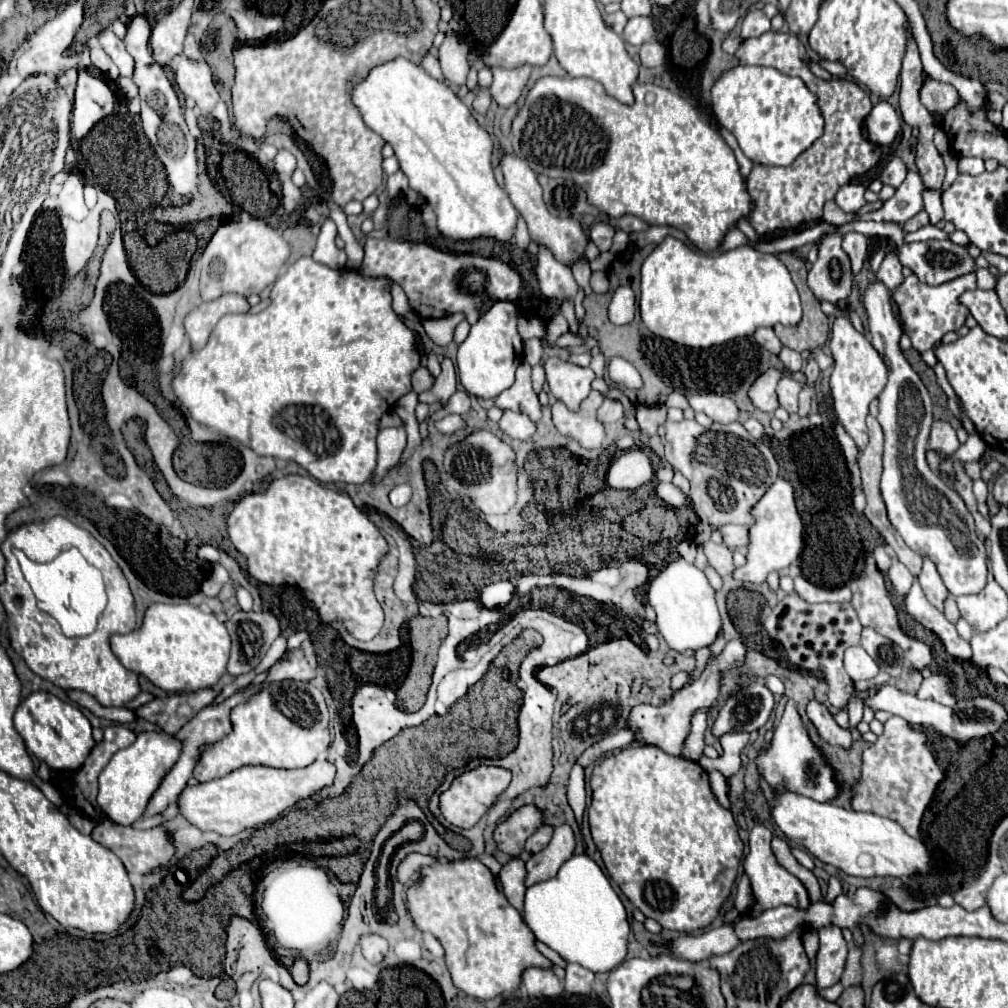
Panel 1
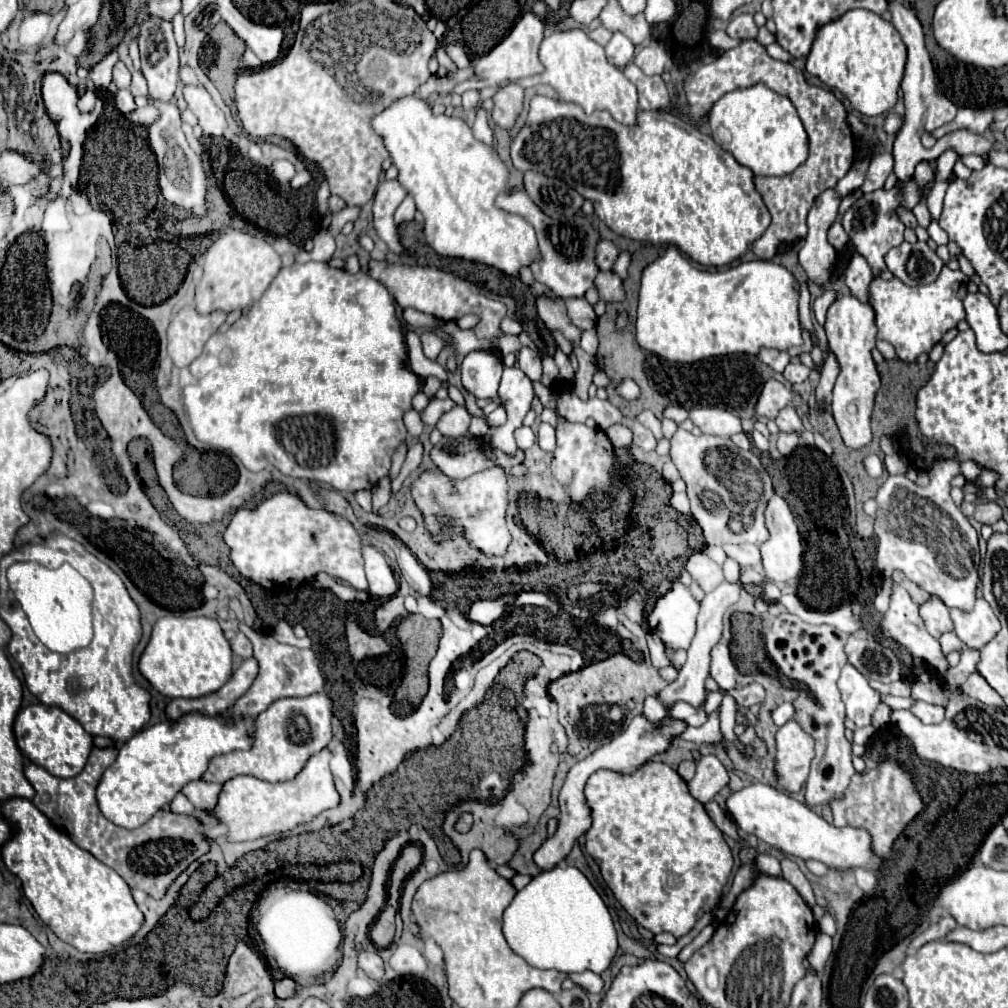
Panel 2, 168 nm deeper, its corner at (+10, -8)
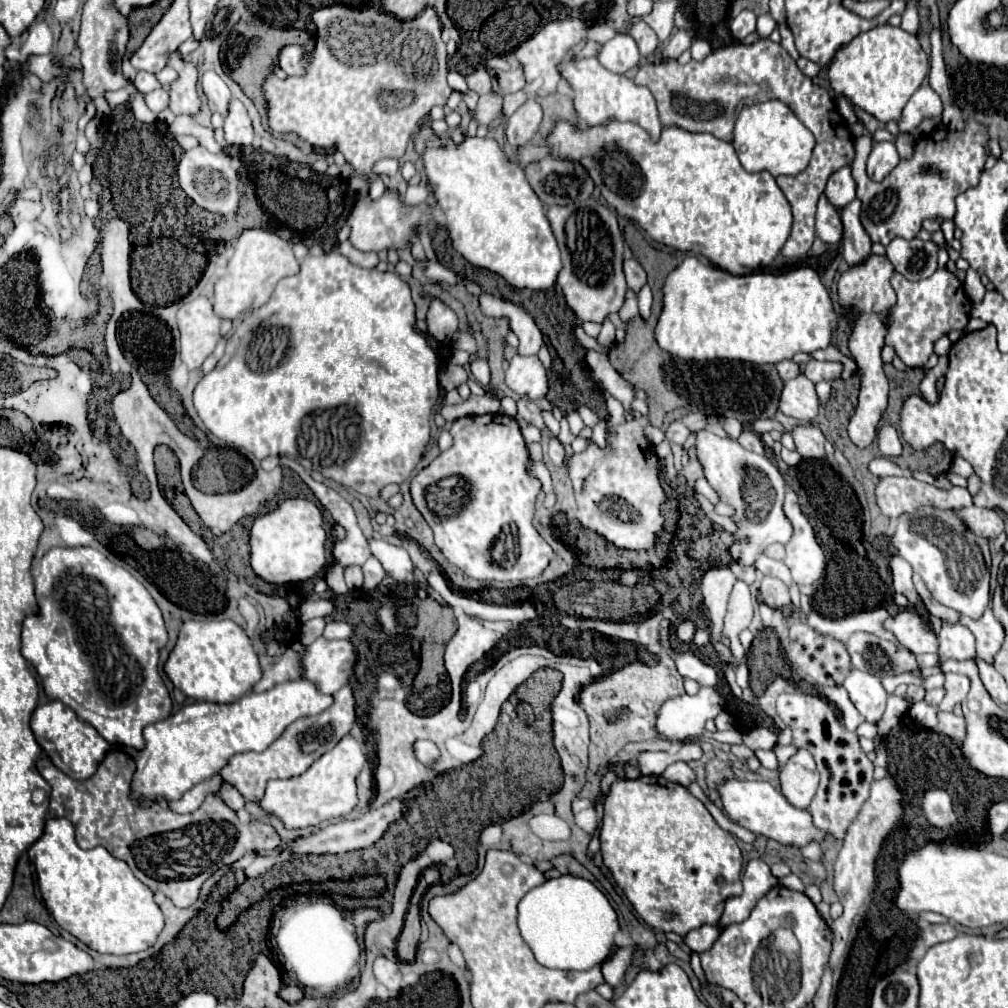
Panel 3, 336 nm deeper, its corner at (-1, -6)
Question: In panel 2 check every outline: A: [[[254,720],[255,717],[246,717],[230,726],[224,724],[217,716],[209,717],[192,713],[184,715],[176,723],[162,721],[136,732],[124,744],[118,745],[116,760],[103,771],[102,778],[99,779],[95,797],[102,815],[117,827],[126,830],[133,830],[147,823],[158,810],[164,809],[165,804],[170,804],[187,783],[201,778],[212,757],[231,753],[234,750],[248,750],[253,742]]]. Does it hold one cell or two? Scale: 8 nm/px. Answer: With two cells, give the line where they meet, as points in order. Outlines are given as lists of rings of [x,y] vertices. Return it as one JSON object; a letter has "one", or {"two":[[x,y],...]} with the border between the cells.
{"A":"one"}

